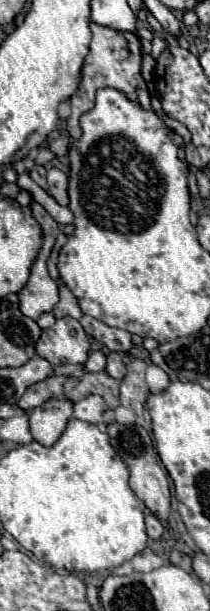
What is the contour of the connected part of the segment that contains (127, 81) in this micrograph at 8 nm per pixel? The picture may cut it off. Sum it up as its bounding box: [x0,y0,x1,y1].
[68,24,146,140]

